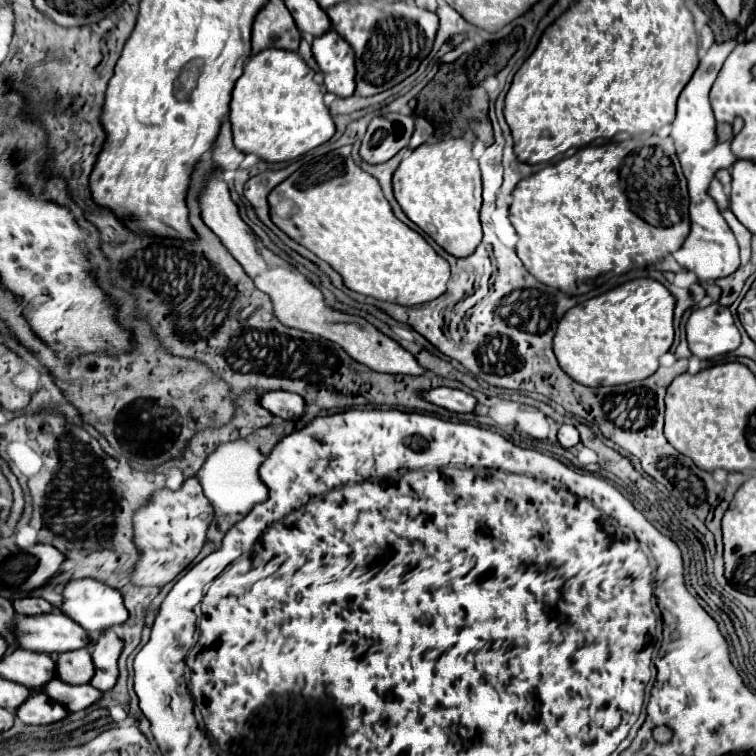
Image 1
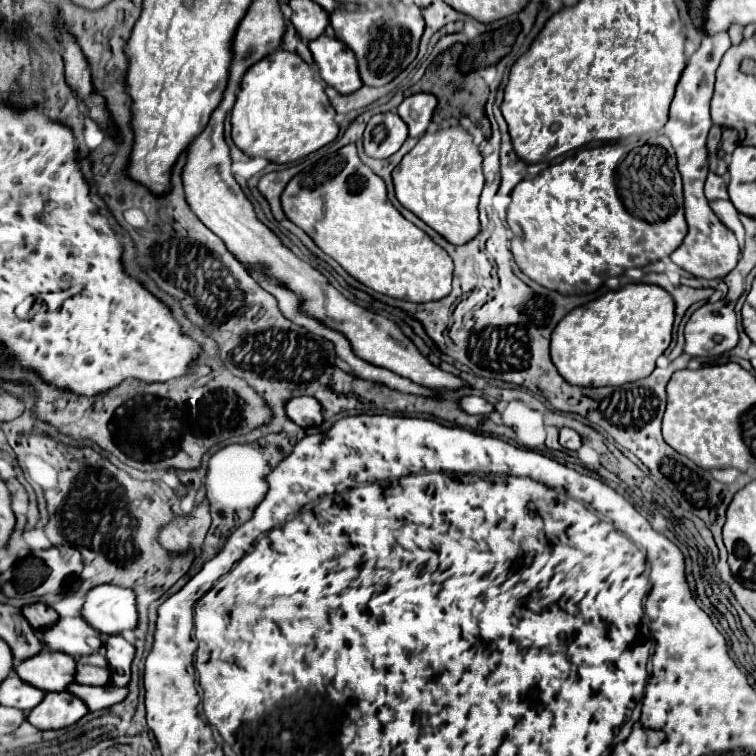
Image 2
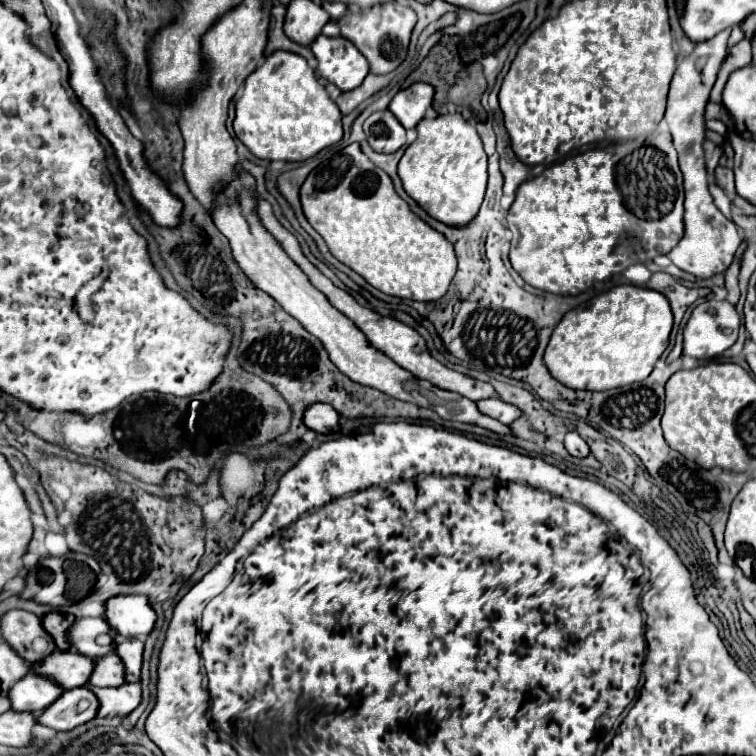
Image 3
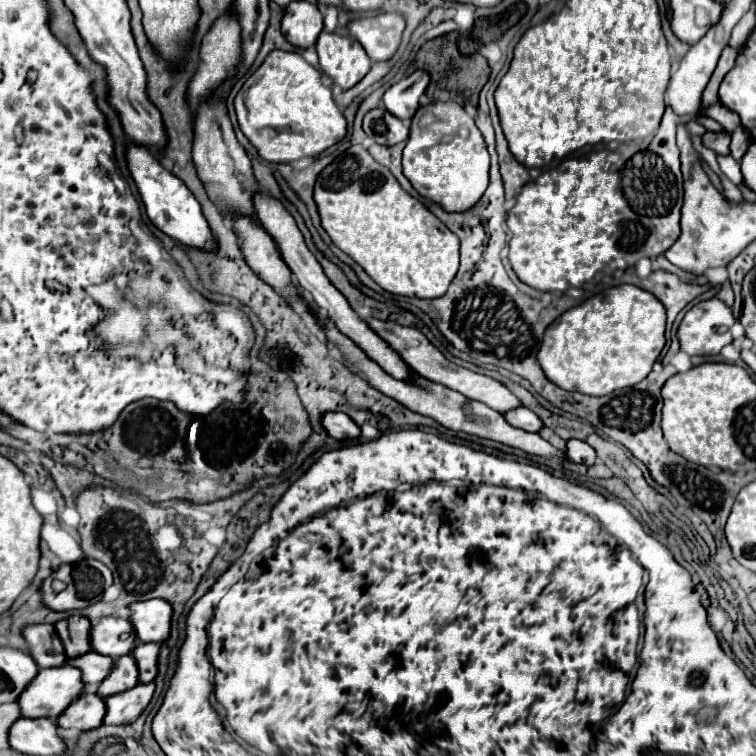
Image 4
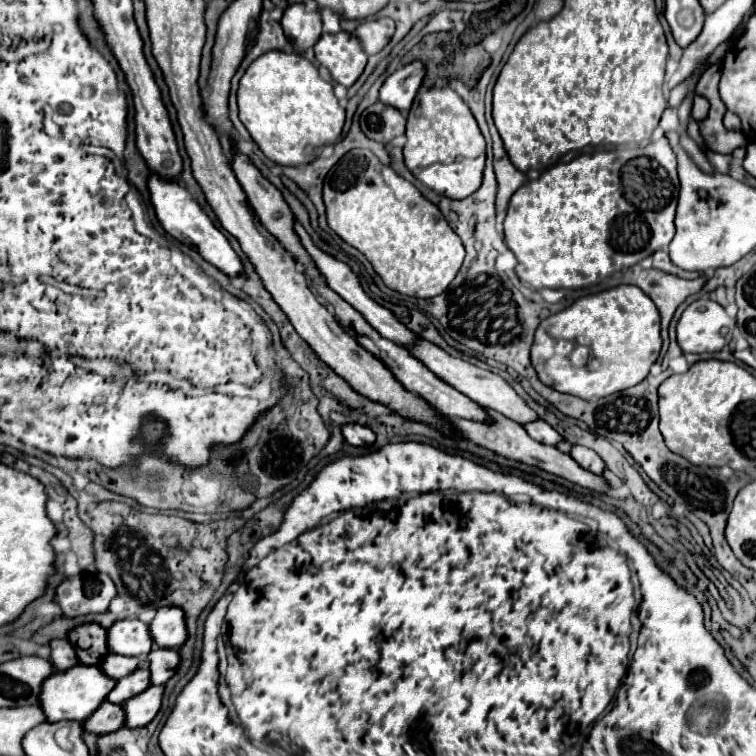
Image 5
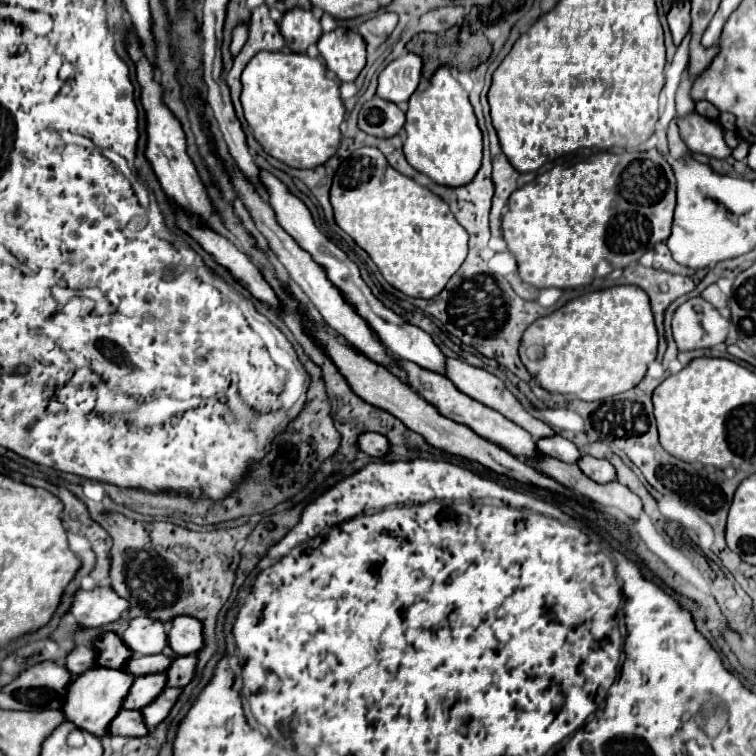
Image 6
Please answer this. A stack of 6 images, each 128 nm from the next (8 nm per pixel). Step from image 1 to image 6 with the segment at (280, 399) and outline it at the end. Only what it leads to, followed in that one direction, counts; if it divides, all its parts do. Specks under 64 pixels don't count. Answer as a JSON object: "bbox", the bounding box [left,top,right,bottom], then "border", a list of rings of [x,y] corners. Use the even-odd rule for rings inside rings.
{"bbox":[360,432,390,458],"border":[[[368,432],[368,434],[364,434],[364,436],[360,438],[360,450],[366,452],[368,456],[384,458],[384,456],[388,454],[388,450],[390,450],[390,444],[388,444],[388,440],[386,440],[384,436]]]}

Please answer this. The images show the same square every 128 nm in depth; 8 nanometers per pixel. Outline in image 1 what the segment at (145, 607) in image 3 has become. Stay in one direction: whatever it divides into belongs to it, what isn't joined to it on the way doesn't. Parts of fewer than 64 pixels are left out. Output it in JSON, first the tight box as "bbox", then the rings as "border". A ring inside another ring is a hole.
{"bbox":[62,578,128,634],"border":[[[92,578],[68,582],[62,596],[62,610],[90,634],[100,634],[128,620],[122,594]]]}

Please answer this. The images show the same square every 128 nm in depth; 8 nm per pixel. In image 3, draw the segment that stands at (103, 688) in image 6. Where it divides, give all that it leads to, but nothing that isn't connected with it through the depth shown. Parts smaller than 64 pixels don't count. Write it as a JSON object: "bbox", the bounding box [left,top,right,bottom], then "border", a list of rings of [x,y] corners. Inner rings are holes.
{"bbox":[10,672,64,718],"border":[[[30,672],[28,676],[24,676],[24,680],[12,686],[12,694],[10,694],[12,710],[30,712],[38,718],[52,702],[56,702],[62,696],[62,692],[64,688],[52,682],[48,676]]]}

